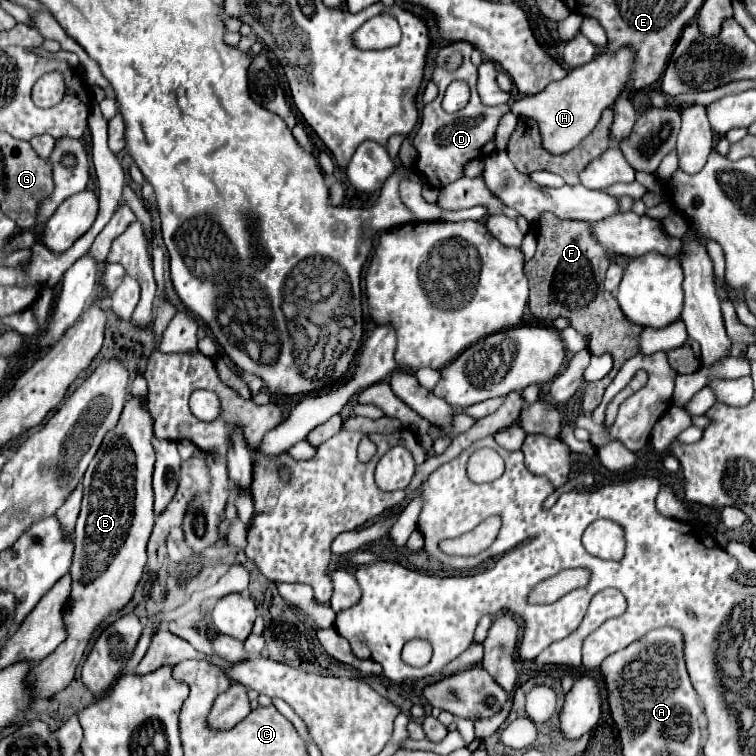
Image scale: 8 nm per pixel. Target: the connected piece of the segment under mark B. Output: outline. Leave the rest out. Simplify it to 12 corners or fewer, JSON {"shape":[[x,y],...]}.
{"shape":[[131,396],[83,476],[51,698],[131,602],[155,524],[153,416]]}

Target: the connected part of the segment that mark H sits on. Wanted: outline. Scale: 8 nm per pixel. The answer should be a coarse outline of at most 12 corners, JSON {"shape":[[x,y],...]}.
{"shape":[[633,48],[601,52],[511,112],[553,154],[591,134],[629,86]]}

